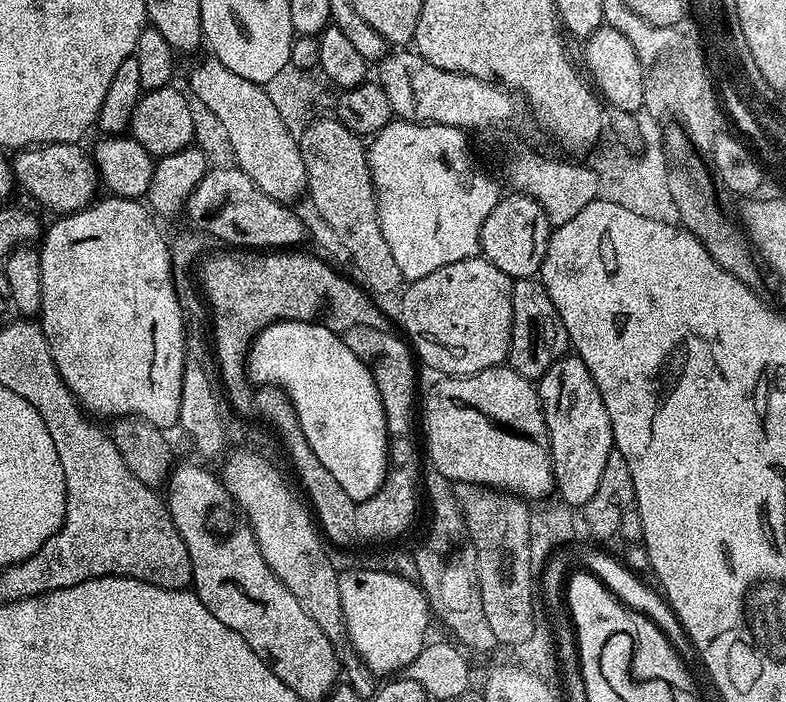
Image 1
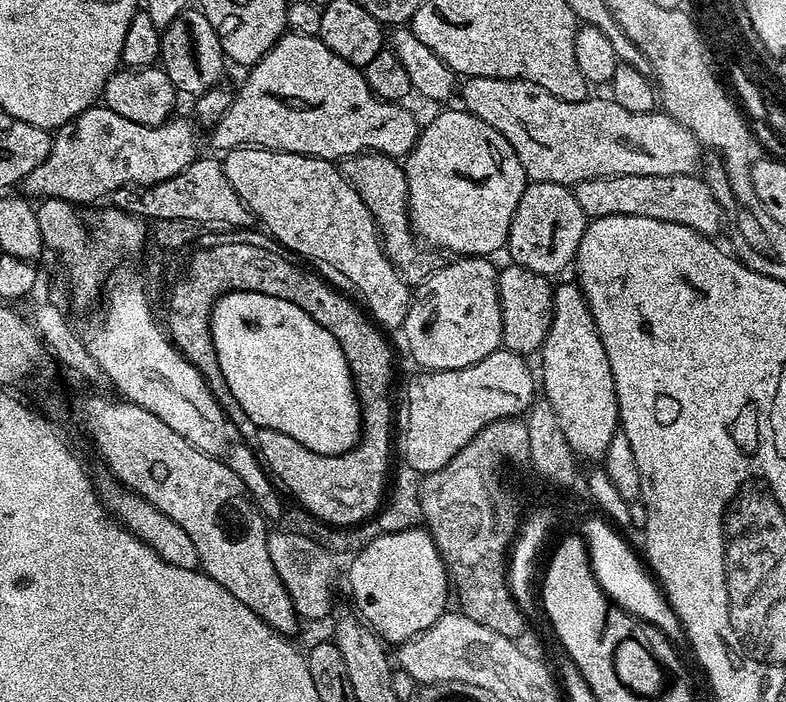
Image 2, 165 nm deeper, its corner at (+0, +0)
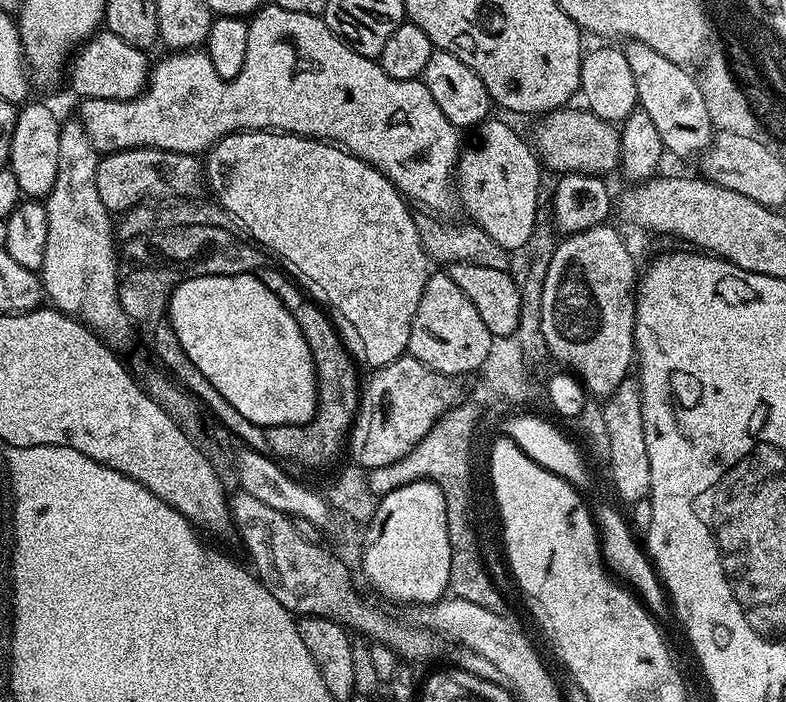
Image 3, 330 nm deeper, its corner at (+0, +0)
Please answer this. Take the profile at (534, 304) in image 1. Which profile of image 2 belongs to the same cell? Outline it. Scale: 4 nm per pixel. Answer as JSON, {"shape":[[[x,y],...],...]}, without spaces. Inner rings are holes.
{"shape":[[[508,262],[505,268],[499,269],[496,285],[498,286],[498,298],[500,299],[500,309],[502,310],[502,338],[503,347],[510,352],[517,352],[518,355],[528,358],[531,352],[539,353],[546,342],[546,334],[550,330],[552,321],[552,294],[554,284],[551,279],[534,270],[526,270],[522,266]]]}

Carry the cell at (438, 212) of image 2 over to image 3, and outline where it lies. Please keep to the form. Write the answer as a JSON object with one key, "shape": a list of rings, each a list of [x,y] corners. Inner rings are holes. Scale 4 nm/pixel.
{"shape":[[[489,118],[479,125],[480,144],[463,149],[456,161],[454,191],[459,207],[468,211],[475,227],[486,230],[498,246],[509,250],[523,249],[534,230],[538,210],[538,186],[542,171],[541,161],[528,144],[515,132],[512,124]]]}

